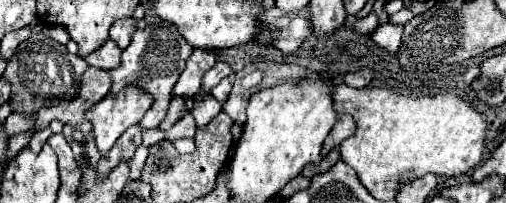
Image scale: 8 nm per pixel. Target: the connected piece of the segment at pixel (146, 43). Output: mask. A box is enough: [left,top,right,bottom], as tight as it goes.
[111,21,193,129]

